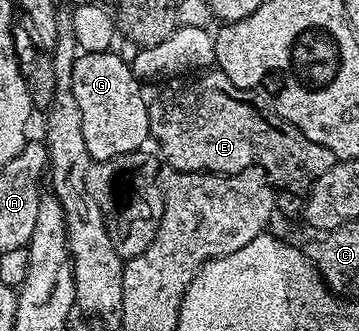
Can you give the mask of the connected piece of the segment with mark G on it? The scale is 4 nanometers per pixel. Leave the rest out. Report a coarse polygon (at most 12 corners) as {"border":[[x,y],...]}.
{"border":[[115,51],[85,52],[72,85],[93,161],[149,143],[148,100]]}

